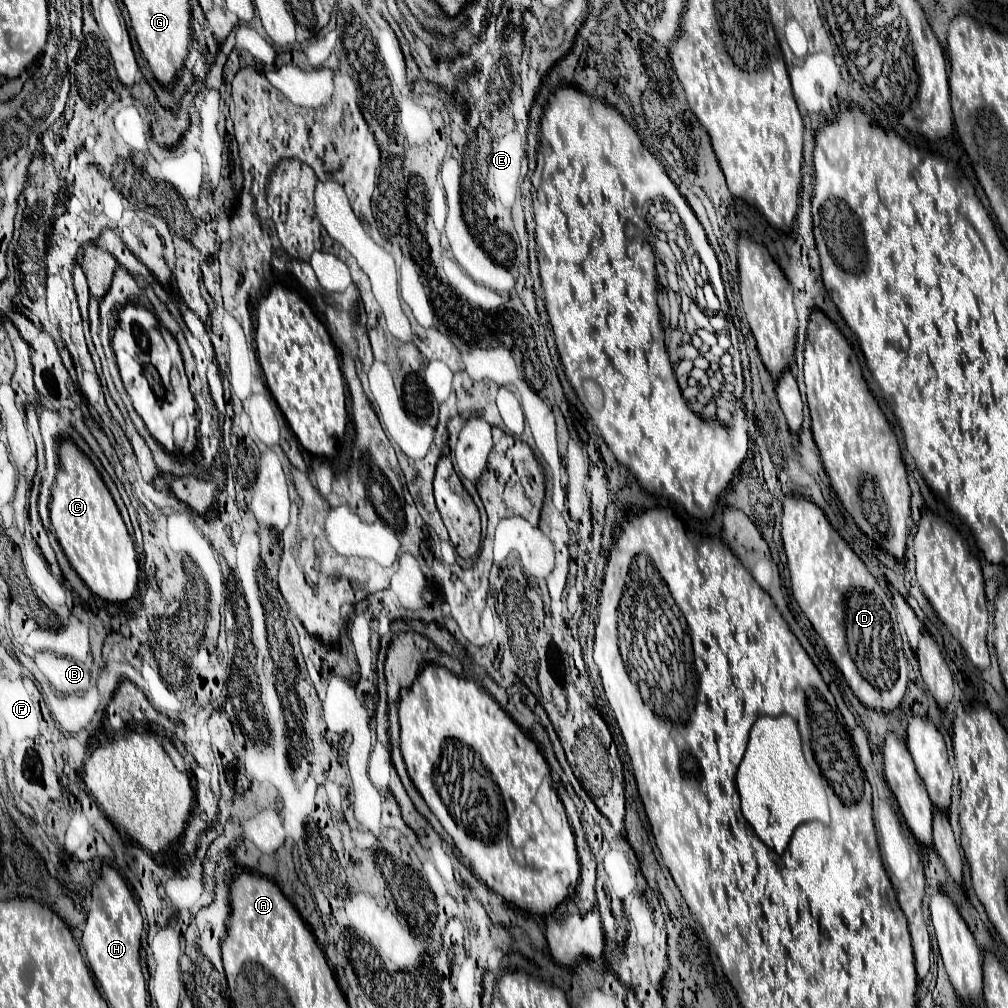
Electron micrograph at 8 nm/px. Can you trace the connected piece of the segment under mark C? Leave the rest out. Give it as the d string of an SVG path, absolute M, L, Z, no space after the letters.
M73 440L59 446L59 472L49 508L55 536L89 590L109 602L129 600L135 594L139 574L133 540L103 478Z

